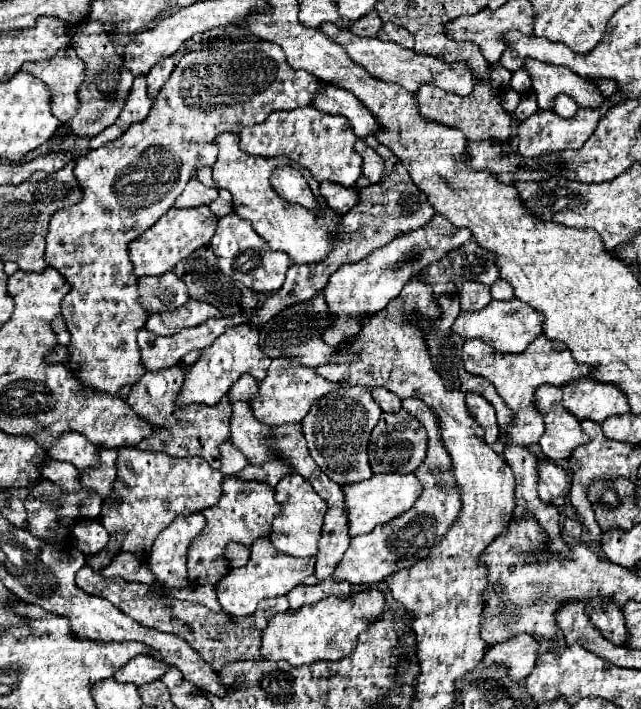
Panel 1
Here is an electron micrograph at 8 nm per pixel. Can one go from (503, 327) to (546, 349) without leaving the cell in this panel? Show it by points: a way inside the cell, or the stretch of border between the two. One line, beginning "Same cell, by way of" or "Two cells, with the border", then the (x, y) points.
Two cells, with the border (465, 339), (481, 338), (487, 345), (501, 353), (521, 354), (523, 351), (528, 350), (529, 345), (539, 335), (543, 334)

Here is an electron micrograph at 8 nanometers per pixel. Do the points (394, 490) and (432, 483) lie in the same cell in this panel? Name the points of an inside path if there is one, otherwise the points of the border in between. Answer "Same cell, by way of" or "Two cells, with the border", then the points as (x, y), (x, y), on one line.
Two cells, with the border (377, 526), (396, 519), (417, 502), (417, 499), (421, 496), (423, 484), (417, 477), (416, 472)

